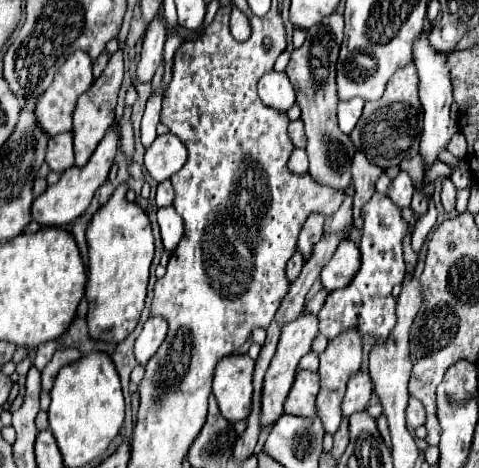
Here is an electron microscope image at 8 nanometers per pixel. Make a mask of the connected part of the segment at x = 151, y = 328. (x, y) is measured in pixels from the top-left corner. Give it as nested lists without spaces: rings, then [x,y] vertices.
[[[148,317],[142,333],[134,343],[134,355],[140,365],[146,365],[148,359],[158,351],[158,347],[166,337],[166,331],[168,331],[168,325],[162,317]]]

